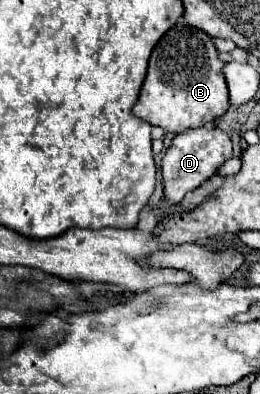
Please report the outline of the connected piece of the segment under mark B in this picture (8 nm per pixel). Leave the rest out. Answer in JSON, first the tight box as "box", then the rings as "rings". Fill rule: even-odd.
{"box":[133,24,229,134],"rings":[[[175,24],[163,34],[149,58],[147,78],[143,82],[133,114],[161,126],[173,134],[189,128],[199,128],[205,122],[217,120],[229,108],[227,84],[223,76],[223,62],[217,56],[213,38],[189,24]]]}

